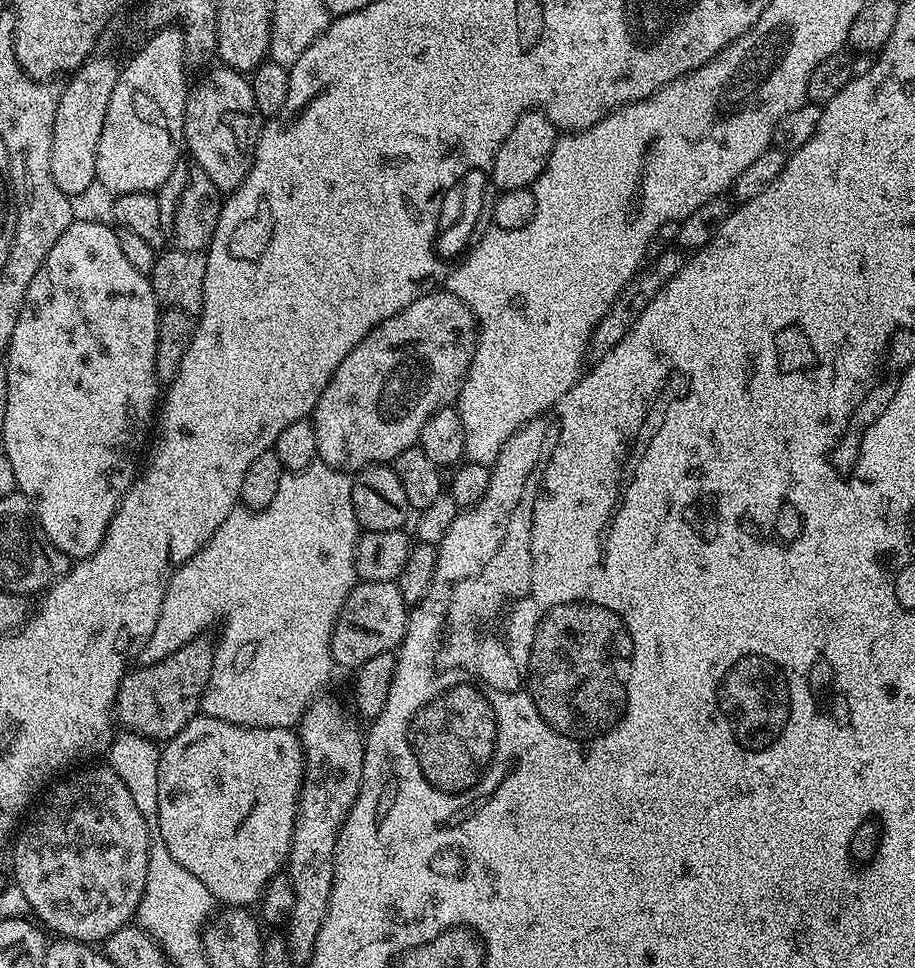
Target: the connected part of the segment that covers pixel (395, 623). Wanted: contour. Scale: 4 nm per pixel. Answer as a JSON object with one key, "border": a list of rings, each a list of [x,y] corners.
{"border":[[[397,581],[357,582],[350,590],[332,631],[332,659],[349,670],[355,670],[383,652],[399,649],[408,629],[410,605],[404,601]]]}

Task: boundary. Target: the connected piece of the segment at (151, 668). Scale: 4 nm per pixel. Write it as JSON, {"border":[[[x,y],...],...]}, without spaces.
{"border":[[[200,634],[189,640],[186,646],[174,650],[174,654],[162,658],[161,661],[154,662],[153,665],[133,667],[124,673],[120,683],[114,705],[115,719],[119,723],[121,720],[127,731],[144,736],[153,742],[167,742],[170,738],[174,738],[174,734],[178,734],[178,730],[182,730],[182,726],[190,723],[201,711],[204,691],[208,689],[215,657],[216,649],[213,641],[208,641],[204,634]]]}

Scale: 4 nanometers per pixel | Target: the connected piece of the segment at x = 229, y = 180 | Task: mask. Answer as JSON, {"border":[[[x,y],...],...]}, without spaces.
{"border":[[[212,66],[200,81],[193,83],[186,98],[184,148],[193,156],[195,167],[206,170],[206,178],[222,194],[233,192],[250,174],[256,139],[260,136],[262,117],[254,102],[252,81],[233,68]]]}

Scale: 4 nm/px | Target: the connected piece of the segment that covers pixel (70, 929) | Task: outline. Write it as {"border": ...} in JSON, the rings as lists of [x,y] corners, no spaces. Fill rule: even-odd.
{"border":[[[101,762],[97,768],[88,767],[92,766],[84,766],[79,770],[69,771],[67,775],[63,778],[57,779],[55,783],[43,793],[42,799],[35,805],[34,811],[31,815],[27,817],[27,820],[29,819],[28,825],[26,825],[26,820],[23,827],[19,829],[18,835],[15,837],[14,843],[11,845],[10,853],[12,852],[12,872],[16,875],[16,880],[14,880],[15,885],[22,890],[27,907],[31,912],[33,910],[38,916],[36,917],[37,921],[41,925],[44,925],[50,932],[52,930],[58,933],[56,935],[67,941],[80,942],[83,944],[96,944],[102,942],[110,933],[113,933],[114,930],[118,930],[124,927],[125,924],[129,923],[135,913],[135,908],[140,903],[140,896],[144,893],[146,886],[148,845],[150,843],[148,830],[150,830],[150,823],[142,816],[138,807],[135,806],[134,797],[130,794],[126,782],[123,781],[122,777],[118,776],[112,767],[104,762]]]}

